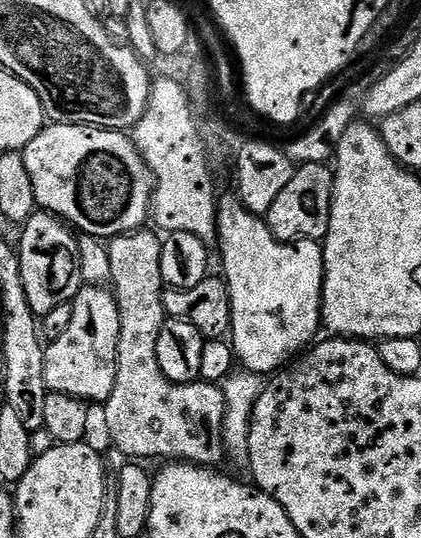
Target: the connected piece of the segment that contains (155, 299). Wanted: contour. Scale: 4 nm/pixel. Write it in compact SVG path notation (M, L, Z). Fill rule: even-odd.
M148 230L131 231L107 240L110 290L118 305L120 340L114 393L102 404L104 427L113 445L132 461L164 459L160 461L220 465L226 459L223 390L215 383L203 381L175 383L158 365L156 346L166 318L166 288L162 277L162 239L155 230Z

